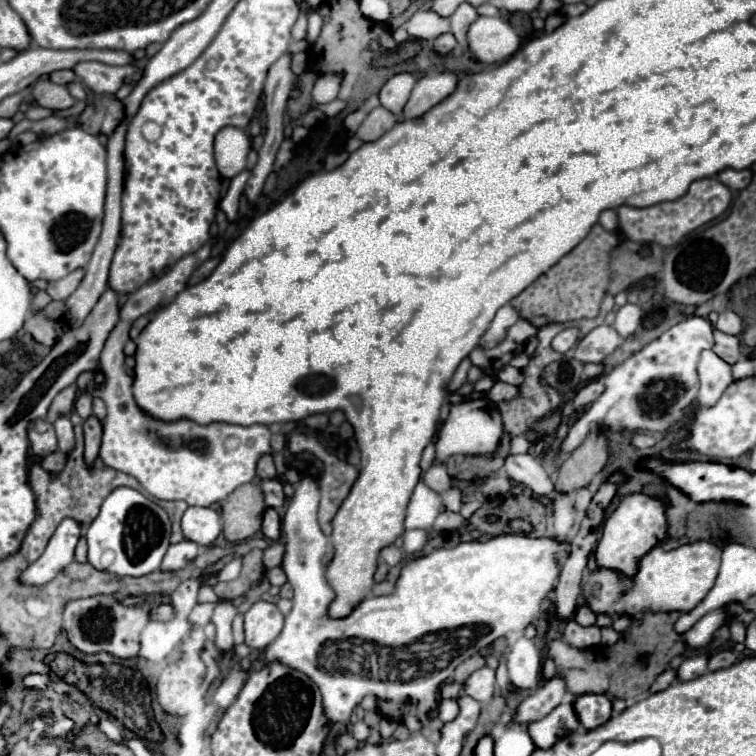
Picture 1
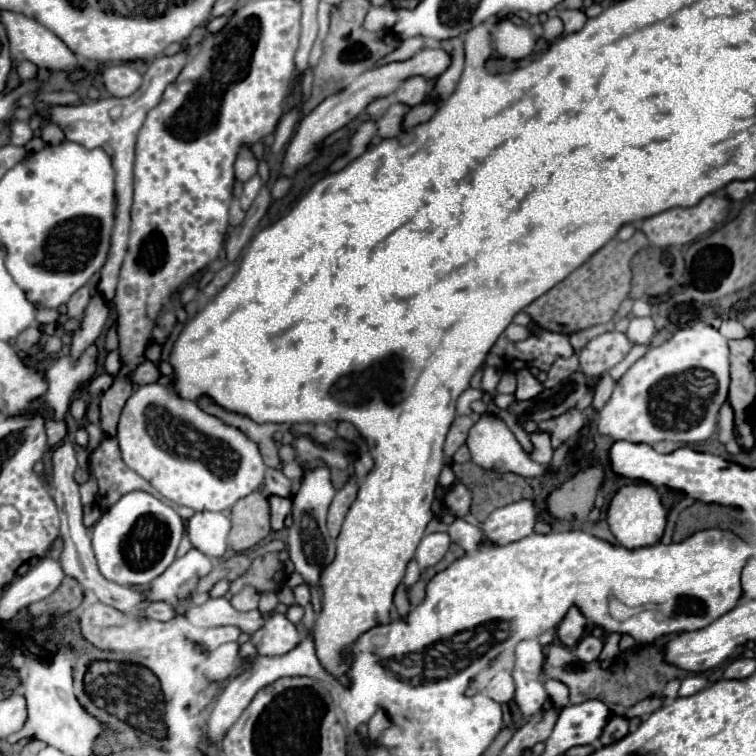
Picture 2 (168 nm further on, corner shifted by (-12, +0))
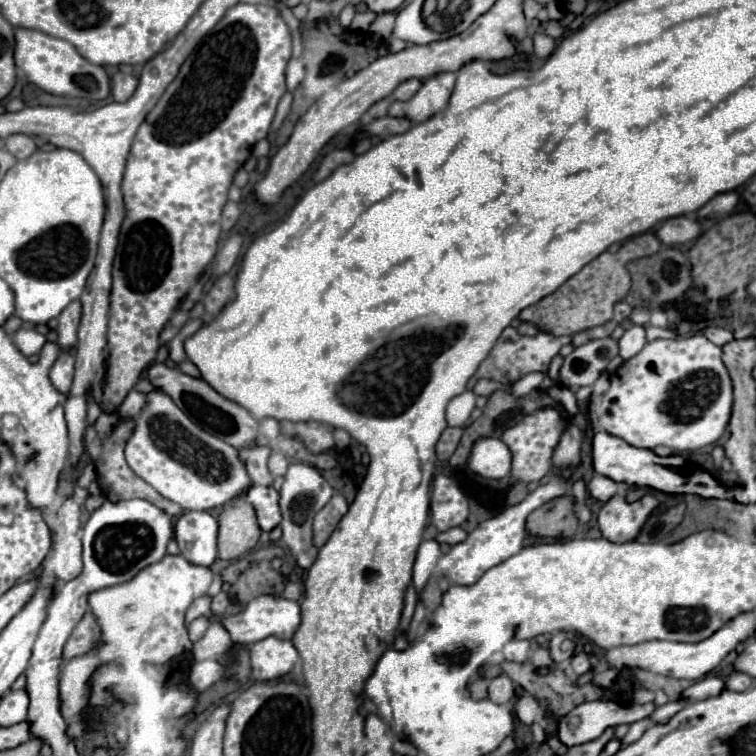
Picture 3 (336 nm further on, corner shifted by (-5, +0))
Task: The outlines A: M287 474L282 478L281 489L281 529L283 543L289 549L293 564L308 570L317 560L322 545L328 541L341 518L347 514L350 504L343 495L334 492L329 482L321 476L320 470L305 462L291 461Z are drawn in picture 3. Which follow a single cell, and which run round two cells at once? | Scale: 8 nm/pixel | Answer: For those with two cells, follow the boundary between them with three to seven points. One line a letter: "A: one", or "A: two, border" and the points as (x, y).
A: two, border (334, 492), (313, 518), (313, 543), (319, 548)

